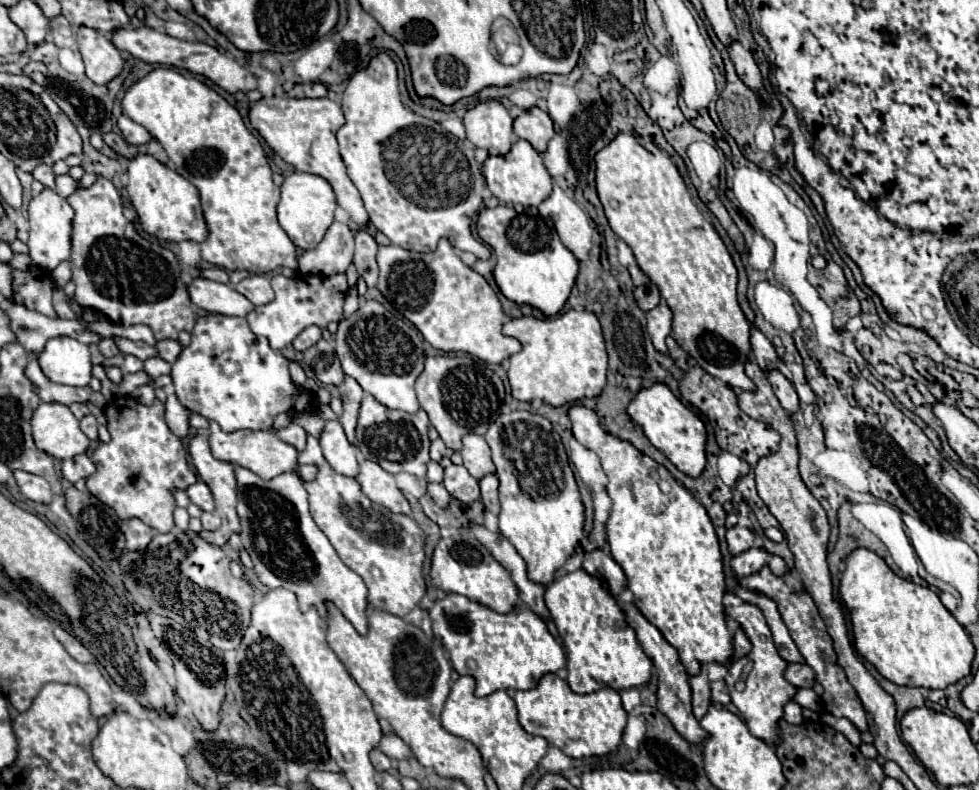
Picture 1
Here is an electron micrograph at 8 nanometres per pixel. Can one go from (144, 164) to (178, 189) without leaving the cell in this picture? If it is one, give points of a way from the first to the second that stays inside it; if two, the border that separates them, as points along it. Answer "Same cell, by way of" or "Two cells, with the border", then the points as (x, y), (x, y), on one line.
Same cell, by way of (165, 183)

